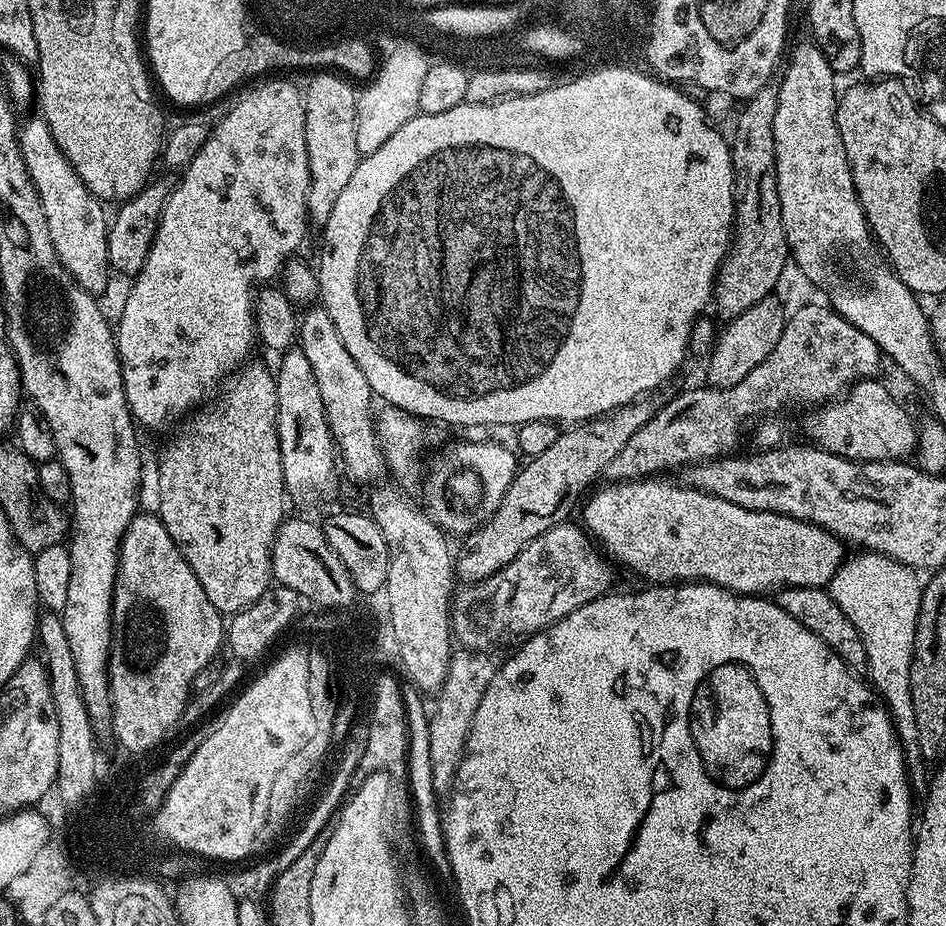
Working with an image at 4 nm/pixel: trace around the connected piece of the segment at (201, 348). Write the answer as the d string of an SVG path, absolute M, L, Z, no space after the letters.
M268 78L257 83L257 88L249 87L244 97L217 122L211 129L208 141L194 154L188 167L183 169L184 176L175 183L171 195L160 211L160 225L156 228L156 237L144 259L142 270L131 281L132 289L124 300L124 309L120 312L120 325L114 328L116 352L120 356L120 373L124 383L124 393L128 399L128 408L133 421L141 429L160 428L171 422L182 412L191 413L204 400L207 392L221 387L229 374L235 373L249 359L252 343L257 343L256 317L254 315L254 289L261 282L272 282L281 275L285 264L297 255L296 251L304 244L308 236L310 221L308 218L308 187L310 186L310 162L306 154L306 114L304 113L304 94L288 80Z

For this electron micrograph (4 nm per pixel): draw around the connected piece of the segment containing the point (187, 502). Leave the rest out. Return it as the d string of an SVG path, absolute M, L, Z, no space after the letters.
M245 363L227 381L228 389L226 384L220 408L212 408L209 412L197 411L191 417L193 420L165 446L160 456L160 477L156 480L160 487L160 520L186 558L190 570L194 570L198 582L202 582L206 598L210 598L221 614L238 613L267 594L274 580L272 544L286 519L276 378L262 365L252 363Z

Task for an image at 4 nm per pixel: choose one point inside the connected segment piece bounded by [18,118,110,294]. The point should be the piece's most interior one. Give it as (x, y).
(75, 218)

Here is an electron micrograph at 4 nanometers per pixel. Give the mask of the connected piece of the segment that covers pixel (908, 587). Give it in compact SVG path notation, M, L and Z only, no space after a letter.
M865 551L864 556L845 559L844 563L834 574L834 578L826 585L828 591L850 622L854 622L854 630L864 643L868 666L867 679L871 687L878 693L883 707L887 708L892 725L896 727L896 736L904 750L904 758L909 769L916 770L922 764L920 747L918 746L918 726L914 722L914 702L910 699L910 662L912 661L912 647L914 646L914 630L920 613L920 594L922 580L908 565L892 560L889 556L881 556L878 552Z

